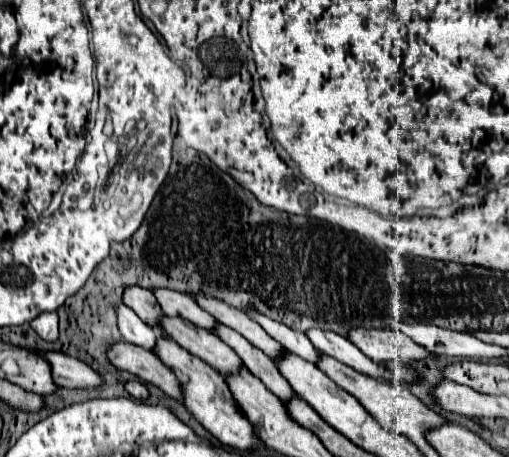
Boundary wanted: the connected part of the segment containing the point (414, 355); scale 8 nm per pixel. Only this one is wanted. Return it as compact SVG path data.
M352 329L348 337L362 353L366 353L372 361L422 361L434 357L432 351L422 349L410 337L398 333L398 329Z

